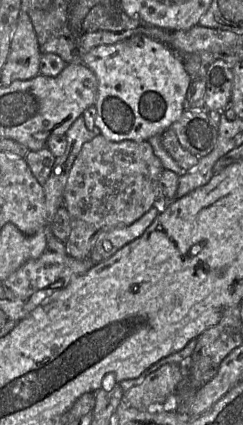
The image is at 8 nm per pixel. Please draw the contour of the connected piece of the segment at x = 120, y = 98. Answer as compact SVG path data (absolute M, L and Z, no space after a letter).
M131 36L114 44L99 45L91 49L84 55L82 61L97 78L95 125L100 135L107 140L147 141L150 137L169 130L185 111L184 100L190 76L181 62L181 54L173 52L160 41L147 36Z

